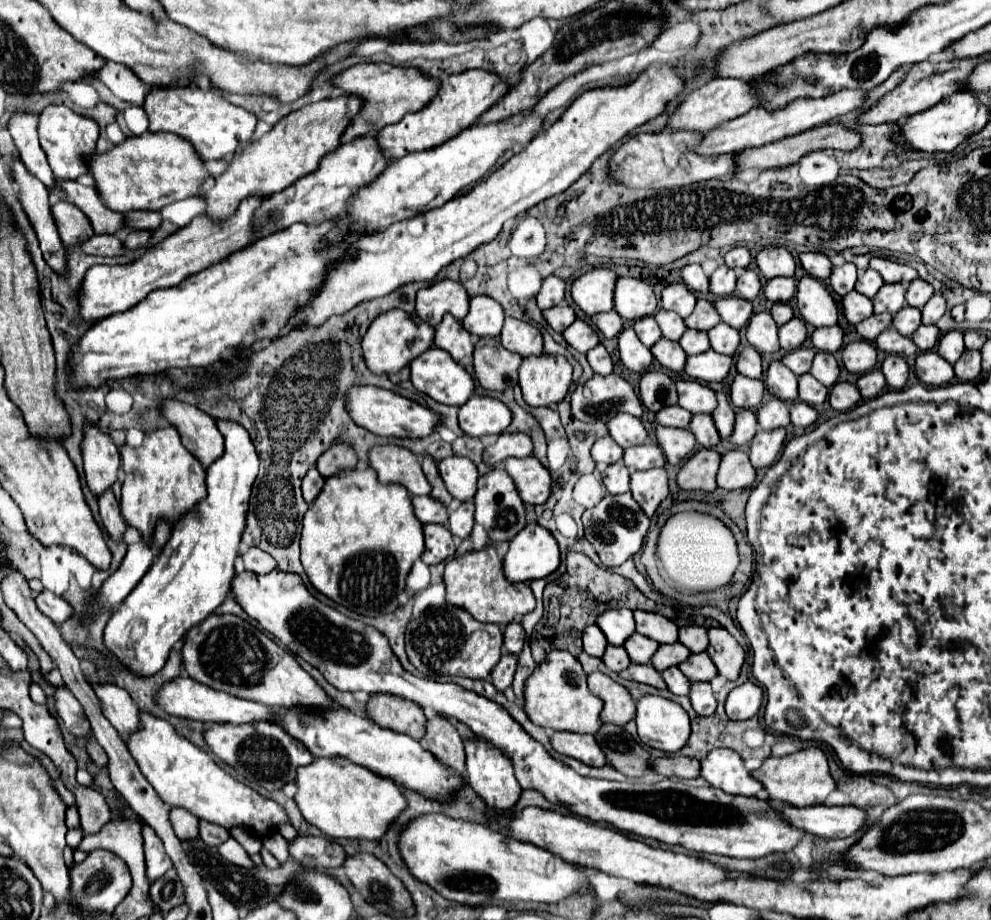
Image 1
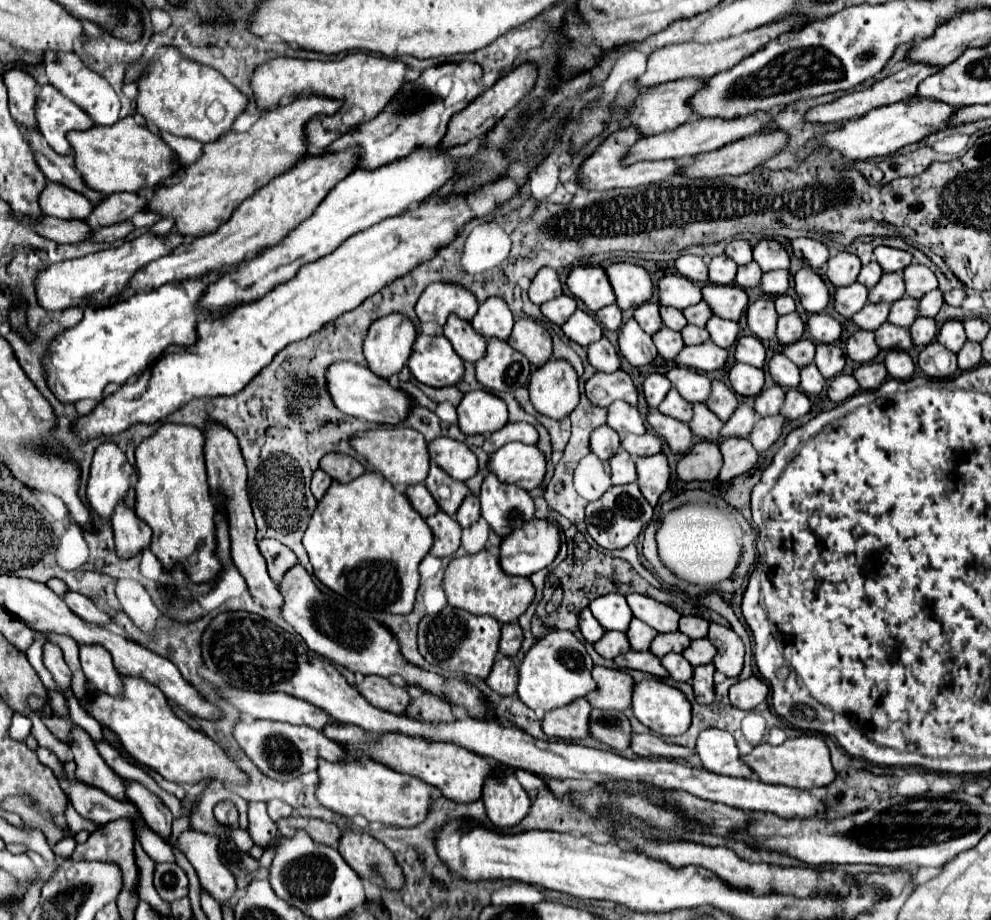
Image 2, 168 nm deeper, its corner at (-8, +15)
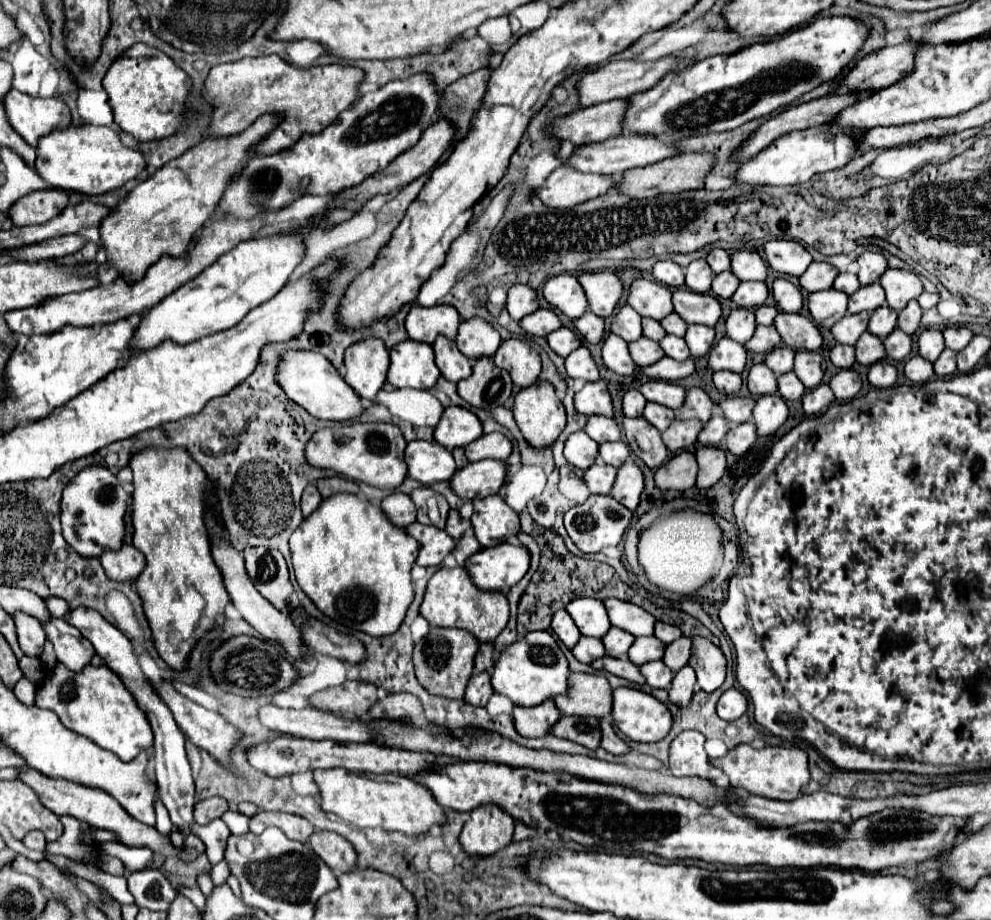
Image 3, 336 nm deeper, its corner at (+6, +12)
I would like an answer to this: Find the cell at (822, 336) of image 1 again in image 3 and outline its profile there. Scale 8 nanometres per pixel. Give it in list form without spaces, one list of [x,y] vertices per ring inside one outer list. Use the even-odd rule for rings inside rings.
[[[779,313],[775,319],[775,329],[779,331],[785,345],[807,351],[817,351],[823,345],[823,337],[817,329],[817,325],[799,313]]]

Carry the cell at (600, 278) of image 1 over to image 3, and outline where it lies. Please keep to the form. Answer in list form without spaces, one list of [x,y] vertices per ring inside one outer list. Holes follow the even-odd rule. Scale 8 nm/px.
[[[571,273],[551,277],[543,287],[543,297],[569,319],[579,319],[589,307],[585,291],[577,281],[577,275]]]

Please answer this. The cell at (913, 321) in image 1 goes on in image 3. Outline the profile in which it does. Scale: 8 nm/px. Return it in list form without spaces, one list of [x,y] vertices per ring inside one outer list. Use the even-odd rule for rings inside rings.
[[[883,305],[871,313],[869,331],[873,331],[873,335],[887,337],[895,327],[897,327],[897,311],[893,311],[891,307]]]

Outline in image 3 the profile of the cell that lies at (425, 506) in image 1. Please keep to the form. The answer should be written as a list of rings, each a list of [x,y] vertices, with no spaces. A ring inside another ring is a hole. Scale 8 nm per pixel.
[[[399,491],[391,493],[389,497],[383,499],[381,509],[397,527],[407,527],[417,519],[417,509],[407,493],[399,493]]]

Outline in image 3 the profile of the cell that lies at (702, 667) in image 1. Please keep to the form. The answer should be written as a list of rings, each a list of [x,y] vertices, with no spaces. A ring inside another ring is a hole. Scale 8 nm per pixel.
[[[681,637],[681,639],[667,645],[663,663],[675,673],[675,671],[679,671],[681,667],[685,667],[689,663],[689,657],[691,657],[691,639]]]

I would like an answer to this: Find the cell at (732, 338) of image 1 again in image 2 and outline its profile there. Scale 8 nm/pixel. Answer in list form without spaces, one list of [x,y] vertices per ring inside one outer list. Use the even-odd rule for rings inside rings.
[[[717,316],[709,318],[705,328],[707,328],[711,340],[713,340],[717,346],[721,346],[721,348],[729,348],[729,346],[737,340],[737,334],[739,334],[737,322],[721,320],[721,318],[717,318]]]

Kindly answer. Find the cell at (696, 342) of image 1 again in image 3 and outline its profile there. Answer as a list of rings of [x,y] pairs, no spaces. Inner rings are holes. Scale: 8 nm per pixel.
[[[665,335],[665,337],[659,341],[659,345],[663,347],[665,355],[669,355],[669,357],[673,357],[673,359],[677,359],[677,361],[683,361],[683,359],[689,357],[689,347],[687,347],[685,339],[681,339],[681,337]]]

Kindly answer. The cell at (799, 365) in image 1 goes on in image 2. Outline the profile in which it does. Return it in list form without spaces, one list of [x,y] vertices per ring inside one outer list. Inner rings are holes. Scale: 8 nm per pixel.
[[[797,340],[793,344],[787,344],[783,348],[783,354],[793,362],[797,364],[799,368],[801,366],[807,366],[813,362],[813,356],[815,356],[815,344],[811,340]]]

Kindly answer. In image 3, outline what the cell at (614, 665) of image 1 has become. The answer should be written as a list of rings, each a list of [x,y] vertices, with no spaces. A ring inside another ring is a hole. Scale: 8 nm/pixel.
[[[581,637],[579,643],[571,651],[581,663],[591,663],[595,659],[605,657],[605,647],[601,639],[593,639],[593,637]]]

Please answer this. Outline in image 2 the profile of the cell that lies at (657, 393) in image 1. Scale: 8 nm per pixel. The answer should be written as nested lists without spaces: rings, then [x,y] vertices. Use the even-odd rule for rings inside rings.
[[[657,372],[647,376],[643,382],[643,396],[651,410],[661,404],[661,400],[667,396],[669,390],[671,390],[671,382],[663,374],[657,374]]]

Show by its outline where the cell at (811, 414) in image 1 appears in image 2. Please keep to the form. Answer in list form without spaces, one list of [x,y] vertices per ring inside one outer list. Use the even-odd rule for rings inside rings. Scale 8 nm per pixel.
[[[787,390],[785,402],[783,402],[783,408],[779,410],[779,414],[785,416],[787,420],[795,420],[795,418],[807,414],[809,410],[811,410],[811,404],[801,390]]]

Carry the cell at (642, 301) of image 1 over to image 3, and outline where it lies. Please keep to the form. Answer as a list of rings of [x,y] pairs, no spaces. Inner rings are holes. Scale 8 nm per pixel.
[[[597,271],[597,273],[581,273],[579,283],[585,289],[585,295],[589,299],[589,309],[599,317],[613,315],[613,309],[617,307],[621,295],[623,295],[623,283],[617,273],[613,271]]]

